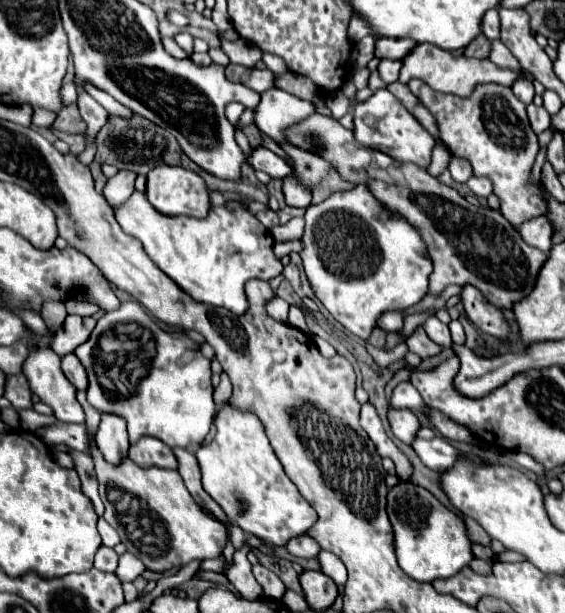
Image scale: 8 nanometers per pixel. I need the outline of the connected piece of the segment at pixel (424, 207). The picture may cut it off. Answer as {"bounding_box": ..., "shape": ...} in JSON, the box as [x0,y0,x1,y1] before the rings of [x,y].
{"bounding_box":[285,115,549,309],"shape":[[[309,115],[309,119],[285,129],[285,137],[295,147],[329,159],[343,181],[369,187],[375,199],[385,203],[391,211],[401,213],[409,223],[415,223],[435,267],[429,277],[431,295],[441,293],[447,285],[473,285],[489,303],[501,309],[513,309],[513,303],[533,291],[539,269],[549,255],[521,241],[517,229],[499,211],[489,207],[477,209],[455,189],[431,177],[425,169],[413,163],[397,163],[389,155],[357,143],[353,131],[345,129],[335,119]]]}

